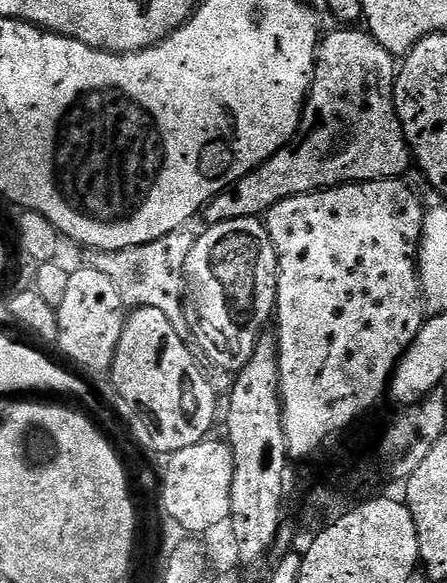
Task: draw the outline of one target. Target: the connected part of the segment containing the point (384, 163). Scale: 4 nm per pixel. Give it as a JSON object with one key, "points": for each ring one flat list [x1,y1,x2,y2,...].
{"points":[[340,26,337,32,332,32,323,37,320,42,320,51,316,61,316,77,312,79,312,91,308,93,308,100,304,103,304,118,300,122,300,131,282,150,278,150,268,161,260,165,250,174,246,174,238,183,226,189,222,194,218,194,209,204,204,205,202,209,202,220,205,225,217,224,218,222,230,222,234,218,257,218,263,217,278,202,282,202,291,196,305,196,307,192,315,192,325,188,335,188,343,183,358,184,366,180,394,180,403,177,404,171,408,167,413,167,414,157,412,150,408,146,408,140,404,136,402,130,402,122,396,113,396,99,394,98,394,90,396,89,396,73,398,71,397,57,392,55,390,50,386,50,386,46,382,46,372,37,371,32,361,30,356,26]]}

